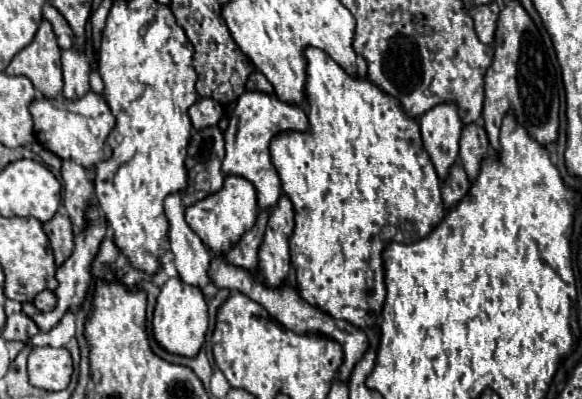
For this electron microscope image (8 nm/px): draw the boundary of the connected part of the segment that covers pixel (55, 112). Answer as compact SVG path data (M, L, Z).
M92 91L76 101L68 101L64 97L56 97L56 99L36 97L30 105L30 113L34 121L36 141L44 149L58 155L62 161L74 161L84 169L94 169L98 161L104 161L106 153L110 153L108 137L114 129L114 115L106 105L104 97Z

